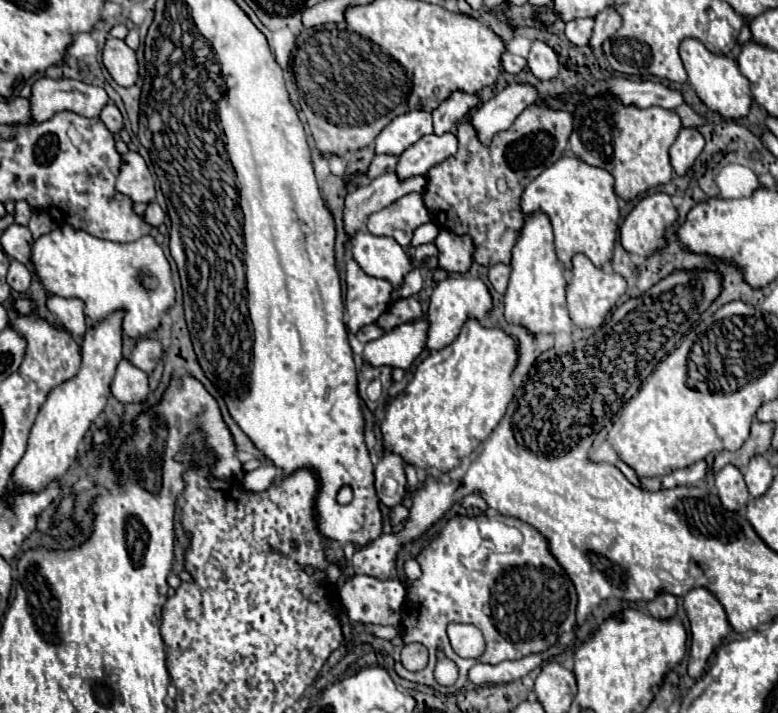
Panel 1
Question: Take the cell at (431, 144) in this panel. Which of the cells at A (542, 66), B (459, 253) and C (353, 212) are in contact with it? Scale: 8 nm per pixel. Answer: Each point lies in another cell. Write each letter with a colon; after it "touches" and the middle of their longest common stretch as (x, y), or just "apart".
A: apart
B: apart
C: touches (407, 178)

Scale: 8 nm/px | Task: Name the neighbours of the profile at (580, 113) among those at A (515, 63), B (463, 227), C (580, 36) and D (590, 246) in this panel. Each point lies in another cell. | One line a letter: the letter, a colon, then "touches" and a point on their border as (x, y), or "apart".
A: apart
B: touches (570, 133)
C: apart
D: touches (598, 167)

